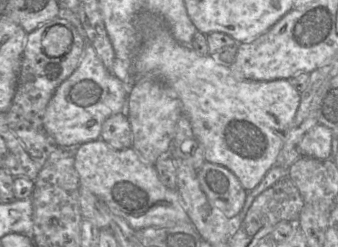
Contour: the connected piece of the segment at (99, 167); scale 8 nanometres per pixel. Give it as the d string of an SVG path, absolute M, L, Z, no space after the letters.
M99 138L77 146L74 149L74 159L80 186L97 196L106 204L111 213L122 217L134 230L147 227L171 227L177 223L190 221L177 189L167 188L160 181L155 166L145 162L133 147L115 150Z

